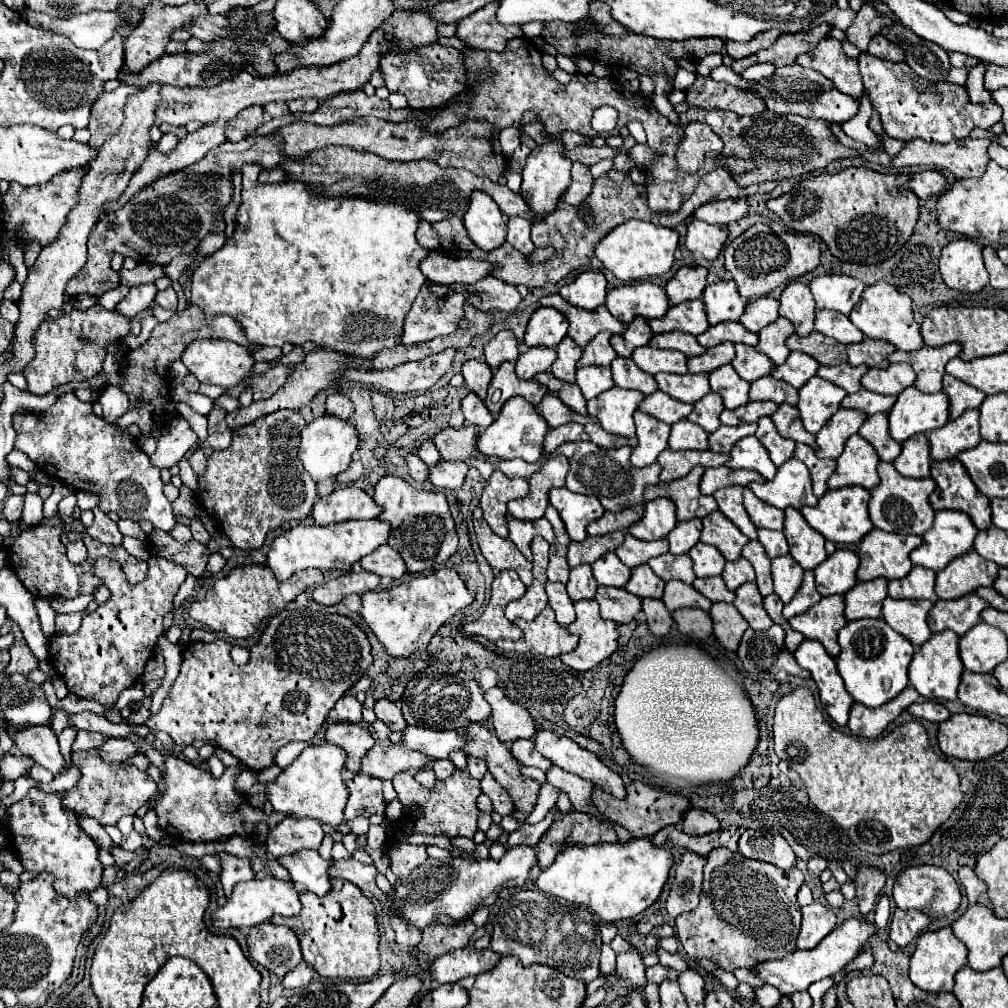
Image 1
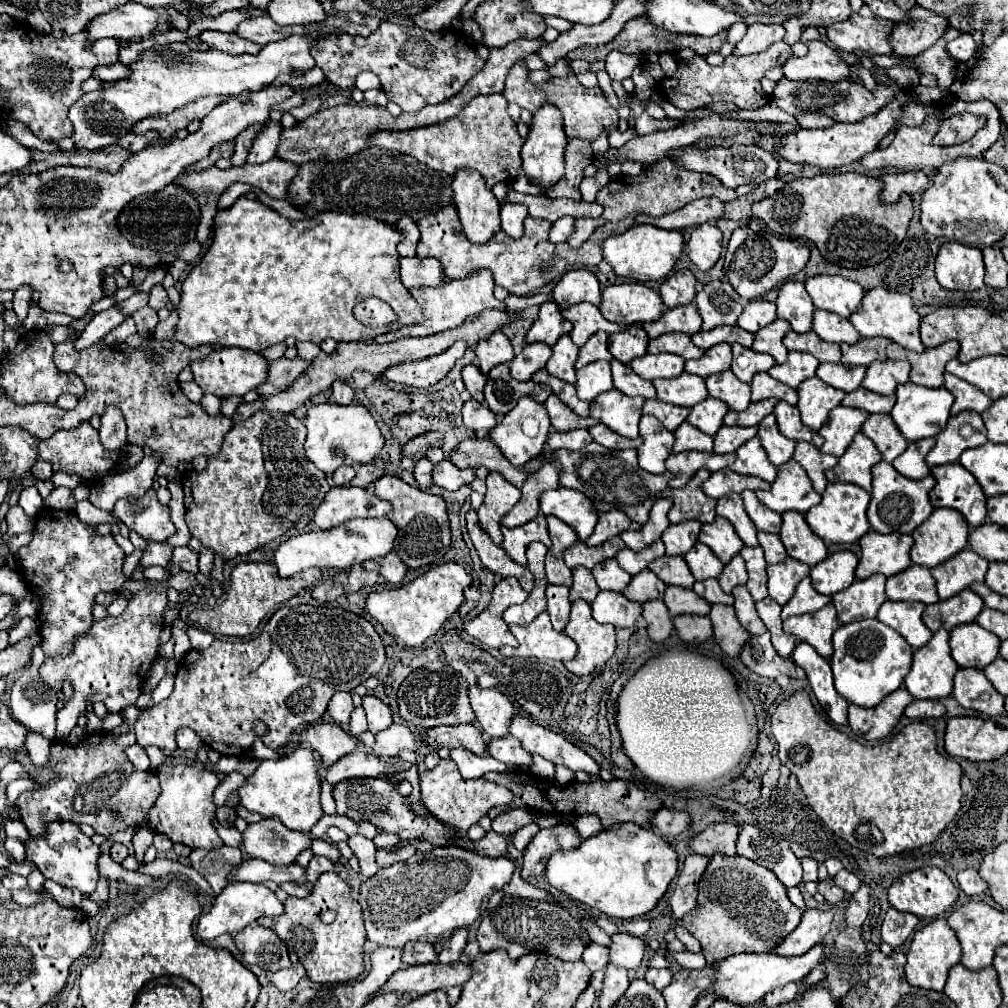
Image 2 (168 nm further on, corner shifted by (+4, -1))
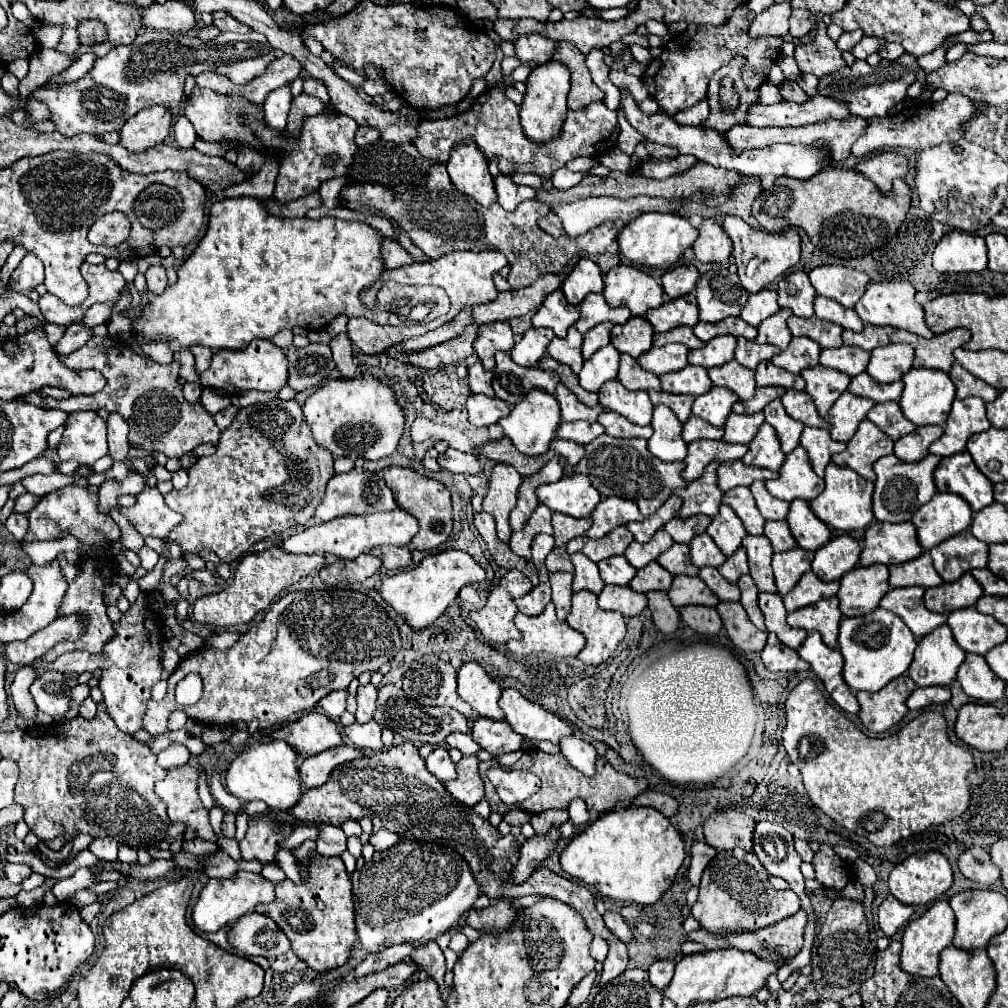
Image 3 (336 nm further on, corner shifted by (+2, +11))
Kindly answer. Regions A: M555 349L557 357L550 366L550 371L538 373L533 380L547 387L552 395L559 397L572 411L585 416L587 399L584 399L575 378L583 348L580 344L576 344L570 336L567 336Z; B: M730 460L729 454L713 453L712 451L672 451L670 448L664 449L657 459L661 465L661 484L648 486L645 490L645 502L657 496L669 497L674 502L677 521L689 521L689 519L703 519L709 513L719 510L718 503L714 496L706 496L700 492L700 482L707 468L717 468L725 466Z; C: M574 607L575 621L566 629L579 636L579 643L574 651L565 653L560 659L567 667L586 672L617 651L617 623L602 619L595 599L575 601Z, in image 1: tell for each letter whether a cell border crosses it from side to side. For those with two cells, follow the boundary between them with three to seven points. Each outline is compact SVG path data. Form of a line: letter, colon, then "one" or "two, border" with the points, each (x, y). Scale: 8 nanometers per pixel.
A: two, border (549, 371), (557, 378), (575, 384)
B: two, border (707, 467), (702, 464), (696, 464), (681, 478), (662, 483)
C: one

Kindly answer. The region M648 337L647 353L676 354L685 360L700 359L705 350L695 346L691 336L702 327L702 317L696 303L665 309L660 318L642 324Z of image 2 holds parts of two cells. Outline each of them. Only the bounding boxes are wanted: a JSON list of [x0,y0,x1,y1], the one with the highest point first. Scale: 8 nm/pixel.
[[642,302,702,339],[647,332,705,360]]

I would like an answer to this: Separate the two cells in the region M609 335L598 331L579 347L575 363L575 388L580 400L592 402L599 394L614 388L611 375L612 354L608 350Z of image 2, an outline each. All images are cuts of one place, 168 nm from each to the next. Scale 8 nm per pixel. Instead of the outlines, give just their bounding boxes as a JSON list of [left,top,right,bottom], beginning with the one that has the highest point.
[[575,331,613,369],[575,360,614,402]]

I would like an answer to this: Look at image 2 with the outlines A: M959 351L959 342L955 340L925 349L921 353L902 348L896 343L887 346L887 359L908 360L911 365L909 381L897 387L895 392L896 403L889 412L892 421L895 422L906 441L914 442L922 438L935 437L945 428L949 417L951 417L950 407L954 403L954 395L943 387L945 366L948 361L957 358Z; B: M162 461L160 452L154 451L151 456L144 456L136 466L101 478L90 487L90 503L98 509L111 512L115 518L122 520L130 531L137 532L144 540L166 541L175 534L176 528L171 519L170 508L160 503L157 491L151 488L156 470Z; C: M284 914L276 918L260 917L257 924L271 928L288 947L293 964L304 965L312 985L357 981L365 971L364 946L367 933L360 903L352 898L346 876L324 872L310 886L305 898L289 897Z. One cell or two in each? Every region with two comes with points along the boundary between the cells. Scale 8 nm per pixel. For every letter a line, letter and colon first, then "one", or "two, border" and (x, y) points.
A: two, border (908, 381), (927, 387), (942, 387)
B: two, border (151, 488), (147, 489), (140, 496), (129, 495), (121, 497), (114, 504), (111, 511)
C: one

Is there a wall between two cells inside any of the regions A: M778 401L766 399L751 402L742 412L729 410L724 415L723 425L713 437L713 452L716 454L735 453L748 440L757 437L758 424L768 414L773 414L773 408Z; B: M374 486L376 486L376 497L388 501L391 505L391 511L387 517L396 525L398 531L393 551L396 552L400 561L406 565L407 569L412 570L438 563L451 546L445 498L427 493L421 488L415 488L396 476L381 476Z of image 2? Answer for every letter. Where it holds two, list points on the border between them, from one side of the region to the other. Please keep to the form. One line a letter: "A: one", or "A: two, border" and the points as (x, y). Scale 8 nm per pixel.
A: two, border (723, 425), (740, 425), (757, 425)
B: one

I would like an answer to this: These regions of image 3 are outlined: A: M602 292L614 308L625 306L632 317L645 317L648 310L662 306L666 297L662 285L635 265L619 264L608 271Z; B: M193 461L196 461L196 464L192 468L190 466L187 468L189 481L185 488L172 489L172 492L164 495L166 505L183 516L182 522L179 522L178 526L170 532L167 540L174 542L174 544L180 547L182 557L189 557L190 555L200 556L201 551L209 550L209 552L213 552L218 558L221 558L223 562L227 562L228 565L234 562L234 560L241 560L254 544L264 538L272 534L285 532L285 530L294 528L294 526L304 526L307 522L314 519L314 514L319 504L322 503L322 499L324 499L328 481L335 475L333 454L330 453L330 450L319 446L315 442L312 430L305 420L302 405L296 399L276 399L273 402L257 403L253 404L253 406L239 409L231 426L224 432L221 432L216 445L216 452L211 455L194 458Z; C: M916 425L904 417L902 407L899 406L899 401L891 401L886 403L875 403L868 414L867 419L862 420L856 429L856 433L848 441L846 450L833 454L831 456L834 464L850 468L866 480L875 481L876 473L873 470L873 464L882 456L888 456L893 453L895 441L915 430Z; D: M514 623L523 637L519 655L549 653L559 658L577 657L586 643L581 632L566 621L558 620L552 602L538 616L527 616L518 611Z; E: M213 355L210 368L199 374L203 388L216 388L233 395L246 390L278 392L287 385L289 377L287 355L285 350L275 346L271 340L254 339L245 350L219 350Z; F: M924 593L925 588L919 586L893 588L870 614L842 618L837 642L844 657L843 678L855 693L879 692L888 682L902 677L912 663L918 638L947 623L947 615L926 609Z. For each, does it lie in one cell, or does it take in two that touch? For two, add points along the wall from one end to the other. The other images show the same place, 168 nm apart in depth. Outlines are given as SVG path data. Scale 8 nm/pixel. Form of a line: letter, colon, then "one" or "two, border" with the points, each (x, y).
A: one
B: one
C: two, border (867, 419), (881, 429), (895, 440)
D: one
E: one
F: two, border (878, 607), (888, 609), (894, 613), (917, 638)

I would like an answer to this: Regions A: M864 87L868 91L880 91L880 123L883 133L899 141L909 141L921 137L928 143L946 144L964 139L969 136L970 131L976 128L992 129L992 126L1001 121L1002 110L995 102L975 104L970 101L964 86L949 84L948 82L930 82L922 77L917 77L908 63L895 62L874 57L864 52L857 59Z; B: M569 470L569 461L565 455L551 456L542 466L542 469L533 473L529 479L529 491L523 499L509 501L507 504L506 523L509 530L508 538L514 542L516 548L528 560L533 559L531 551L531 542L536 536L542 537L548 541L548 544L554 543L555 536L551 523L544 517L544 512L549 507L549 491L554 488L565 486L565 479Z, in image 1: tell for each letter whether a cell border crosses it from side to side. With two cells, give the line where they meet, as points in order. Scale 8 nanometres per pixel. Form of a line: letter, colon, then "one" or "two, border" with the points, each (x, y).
A: one
B: two, border (507, 513), (521, 520), (534, 520), (543, 516)

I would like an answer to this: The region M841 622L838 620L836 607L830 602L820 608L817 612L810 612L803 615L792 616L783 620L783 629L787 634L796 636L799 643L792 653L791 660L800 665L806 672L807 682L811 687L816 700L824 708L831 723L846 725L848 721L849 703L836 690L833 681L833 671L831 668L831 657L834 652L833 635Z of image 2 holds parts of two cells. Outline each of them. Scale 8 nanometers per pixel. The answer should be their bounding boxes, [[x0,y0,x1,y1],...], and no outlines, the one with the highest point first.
[[783,602,840,660],[791,641,849,725]]

